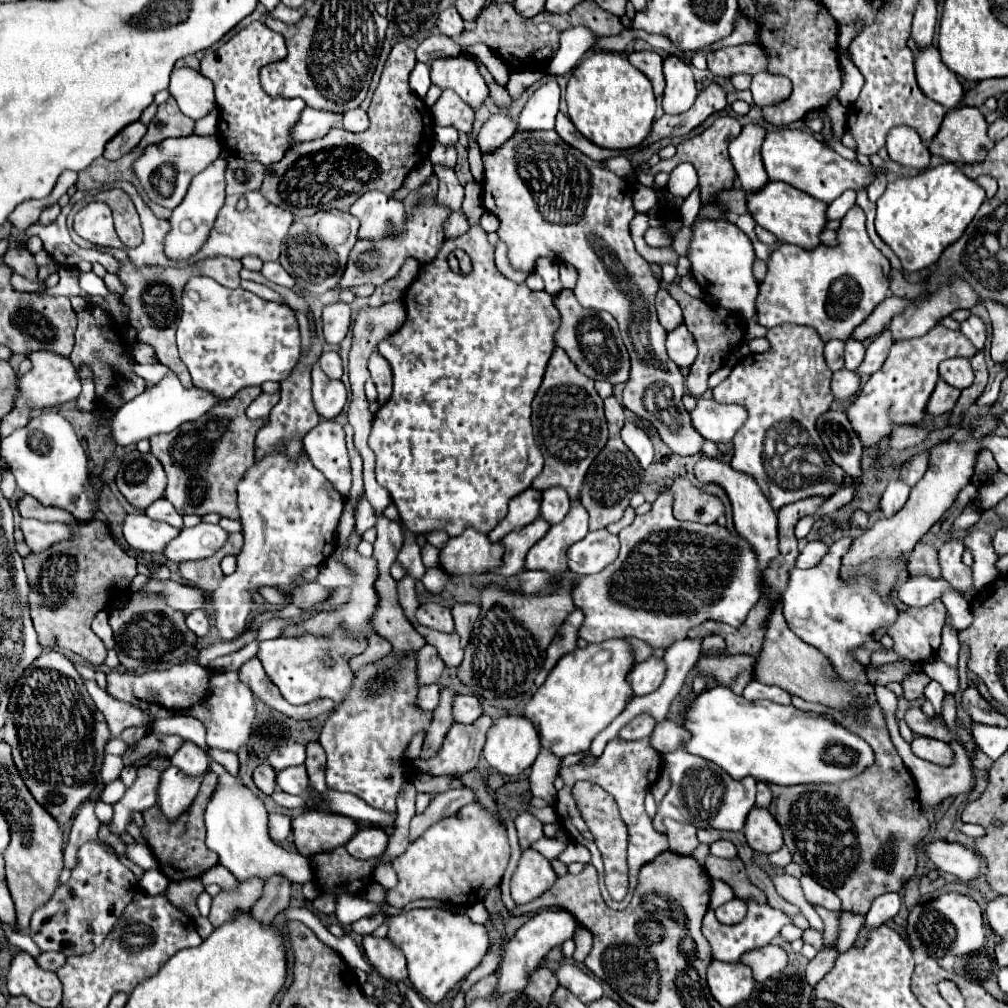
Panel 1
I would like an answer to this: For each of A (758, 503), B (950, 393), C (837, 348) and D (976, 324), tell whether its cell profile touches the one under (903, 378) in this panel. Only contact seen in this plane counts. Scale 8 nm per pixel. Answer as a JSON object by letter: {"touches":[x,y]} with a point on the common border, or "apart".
{"A":"apart","B":{"touches":[929,398]},"C":"apart","D":{"touches":[969,339]}}

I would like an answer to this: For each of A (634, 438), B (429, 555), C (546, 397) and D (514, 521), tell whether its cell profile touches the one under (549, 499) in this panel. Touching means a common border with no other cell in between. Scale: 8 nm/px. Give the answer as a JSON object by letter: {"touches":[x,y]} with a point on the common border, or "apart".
{"A":"apart","B":"apart","C":{"touches":[563,488]},"D":{"touches":[540,503]}}

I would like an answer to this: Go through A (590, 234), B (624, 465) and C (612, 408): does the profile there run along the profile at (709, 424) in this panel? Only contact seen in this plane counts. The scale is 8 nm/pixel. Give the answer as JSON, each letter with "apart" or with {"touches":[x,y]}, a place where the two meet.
{"A":{"touches":[694,428]},"B":"apart","C":"apart"}

